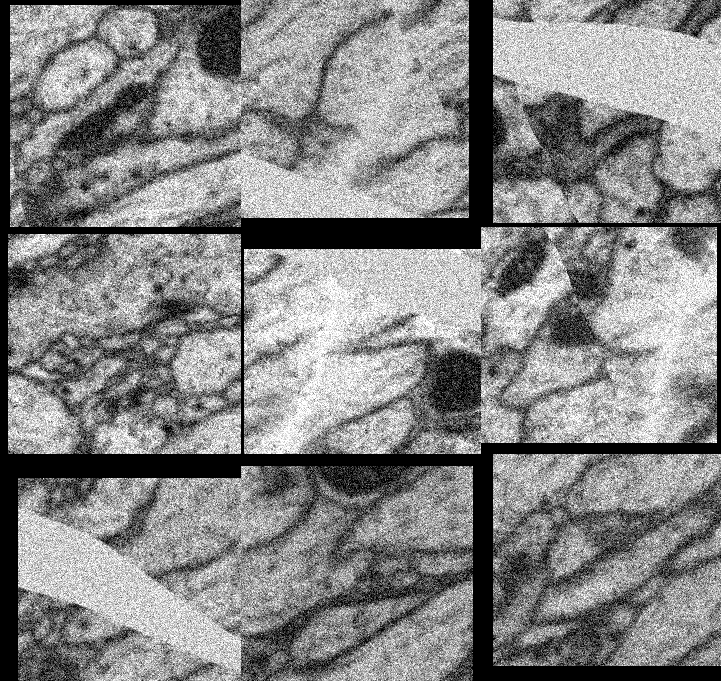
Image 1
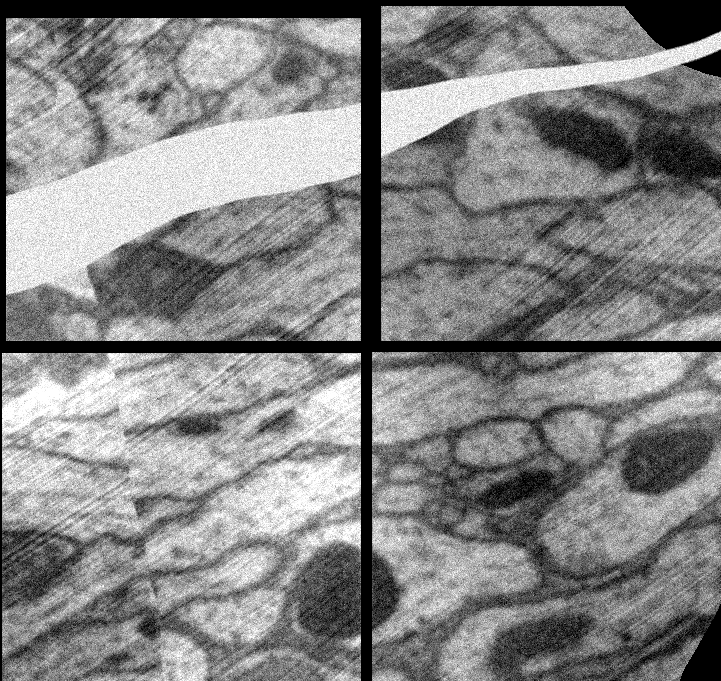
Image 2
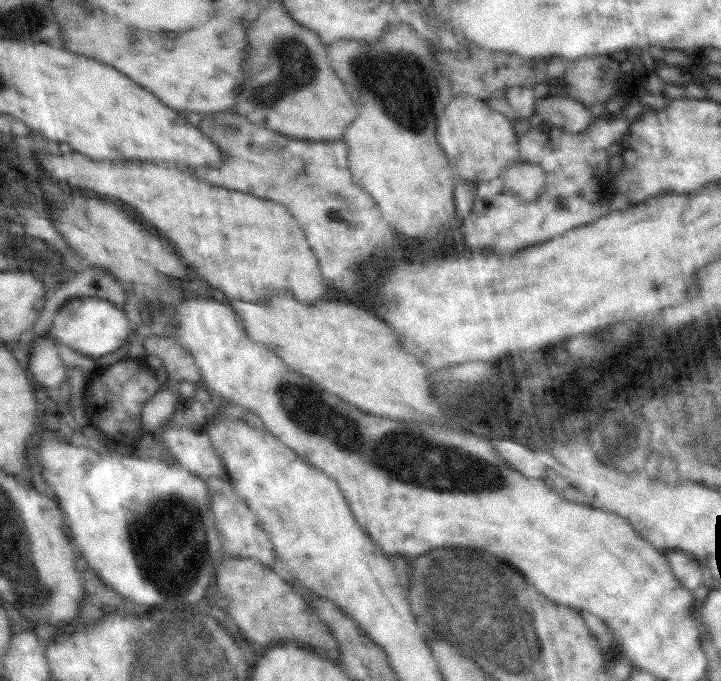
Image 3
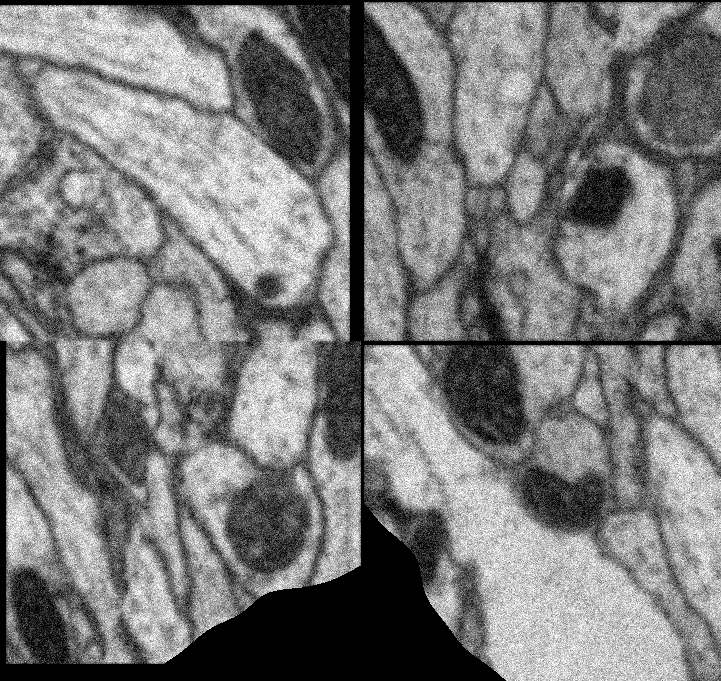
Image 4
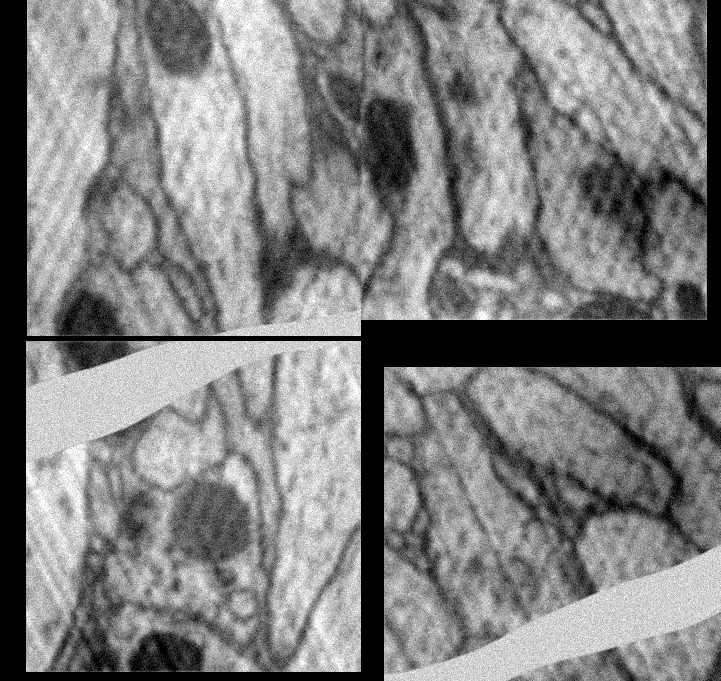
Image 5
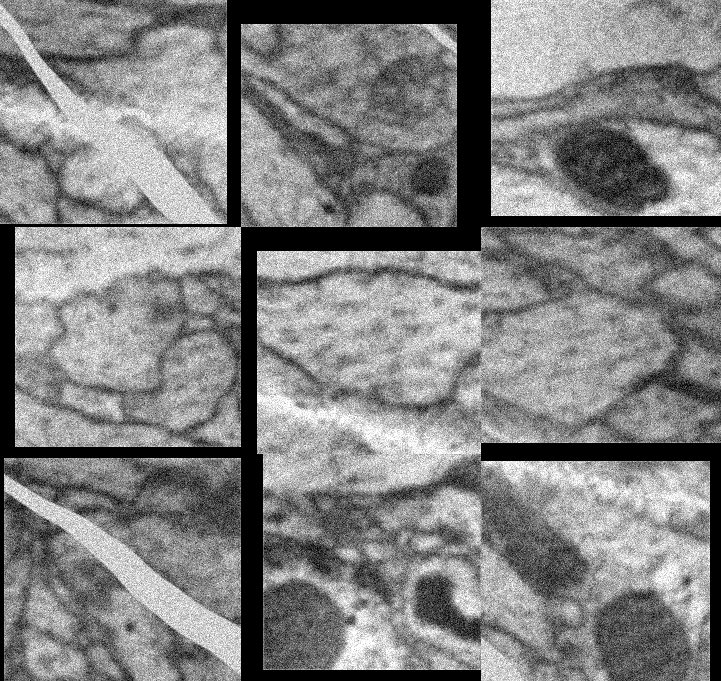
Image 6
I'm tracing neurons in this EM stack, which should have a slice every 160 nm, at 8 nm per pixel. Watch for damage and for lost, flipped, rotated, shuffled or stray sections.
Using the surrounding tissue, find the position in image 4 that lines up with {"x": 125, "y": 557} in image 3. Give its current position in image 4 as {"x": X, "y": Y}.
{"x": 635, "y": 233}

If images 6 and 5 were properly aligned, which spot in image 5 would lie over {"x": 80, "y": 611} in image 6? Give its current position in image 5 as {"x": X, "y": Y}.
{"x": 571, "y": 23}

